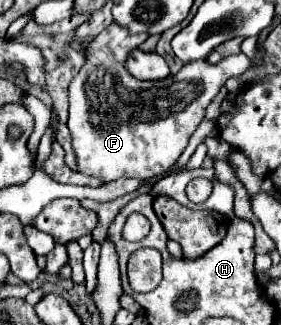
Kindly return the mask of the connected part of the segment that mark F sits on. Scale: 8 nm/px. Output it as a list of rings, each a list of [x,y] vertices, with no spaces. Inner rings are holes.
[[[112,23],[86,49],[86,53],[88,53],[86,65],[94,65],[96,71],[84,71],[84,67],[82,67],[80,73],[74,77],[74,81],[70,83],[68,129],[72,135],[72,147],[78,157],[78,169],[80,169],[80,173],[92,175],[92,177],[100,179],[102,183],[110,183],[120,177],[148,179],[148,177],[162,175],[168,169],[172,169],[174,163],[178,161],[178,157],[182,155],[182,151],[186,149],[188,137],[194,133],[194,129],[204,119],[206,105],[216,97],[216,93],[222,89],[222,85],[226,83],[228,77],[242,75],[252,65],[252,61],[244,53],[238,53],[232,57],[224,57],[216,65],[212,65],[208,61],[184,65],[178,75],[168,77],[164,81],[136,81],[124,71],[124,59],[126,59],[128,51],[136,49],[146,39],[148,39],[148,33],[132,35],[124,25]],[[148,115],[158,115],[158,119],[156,121],[138,121],[138,119],[148,119]]]

